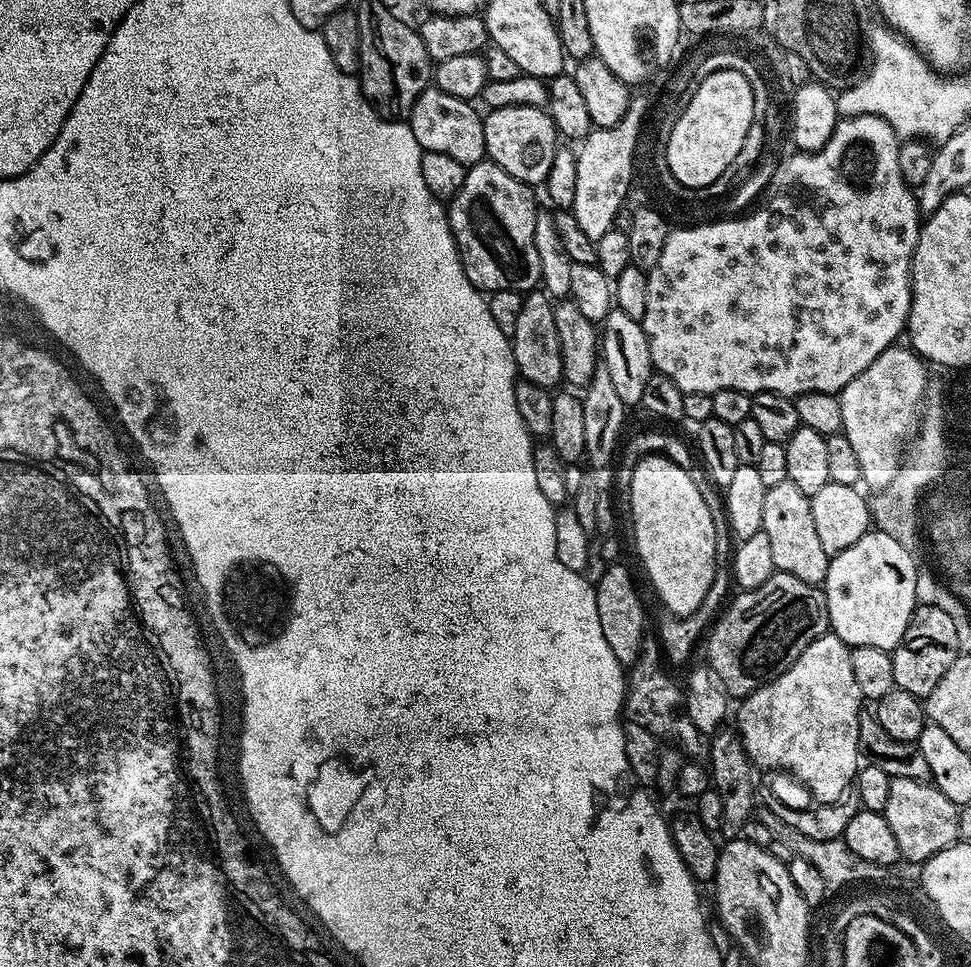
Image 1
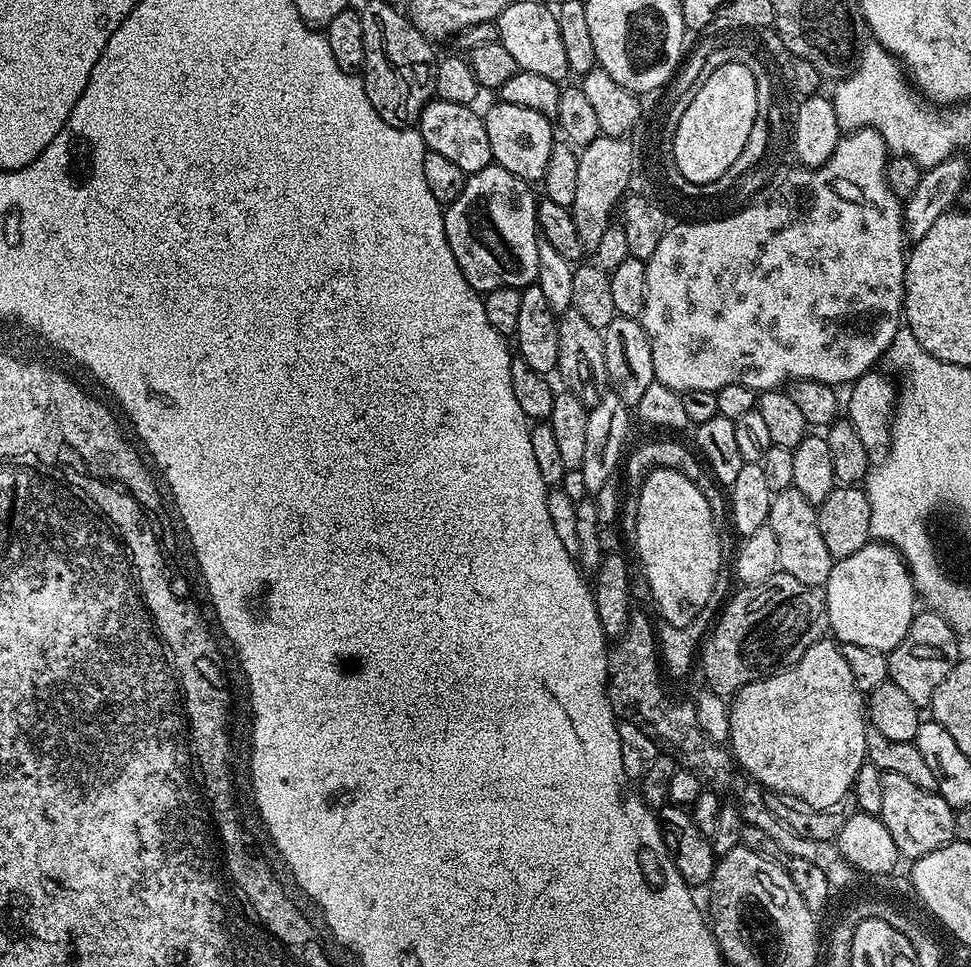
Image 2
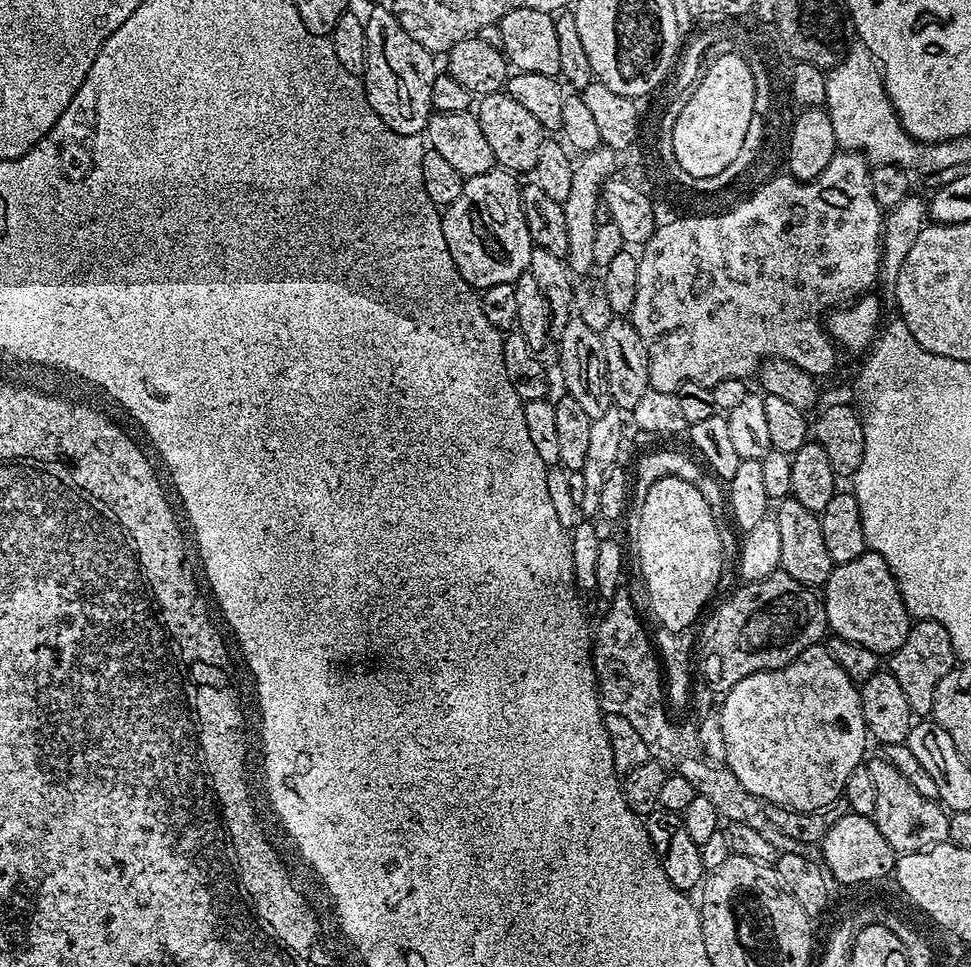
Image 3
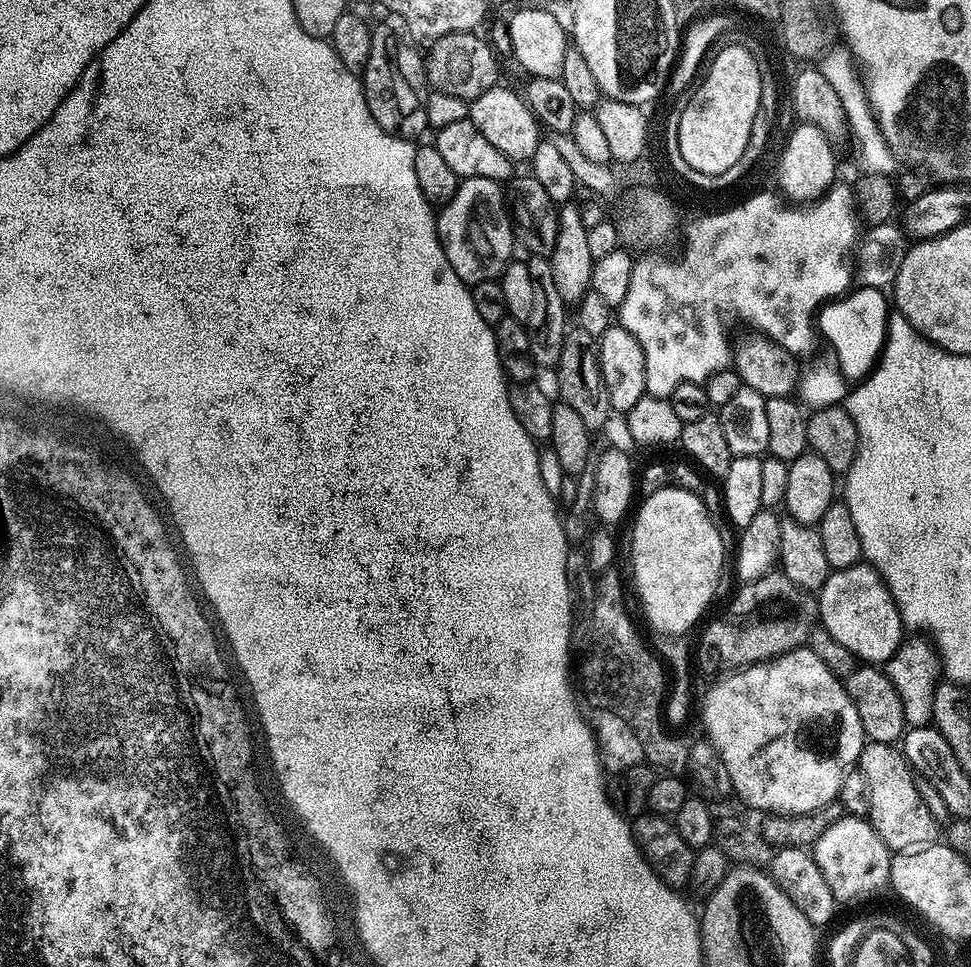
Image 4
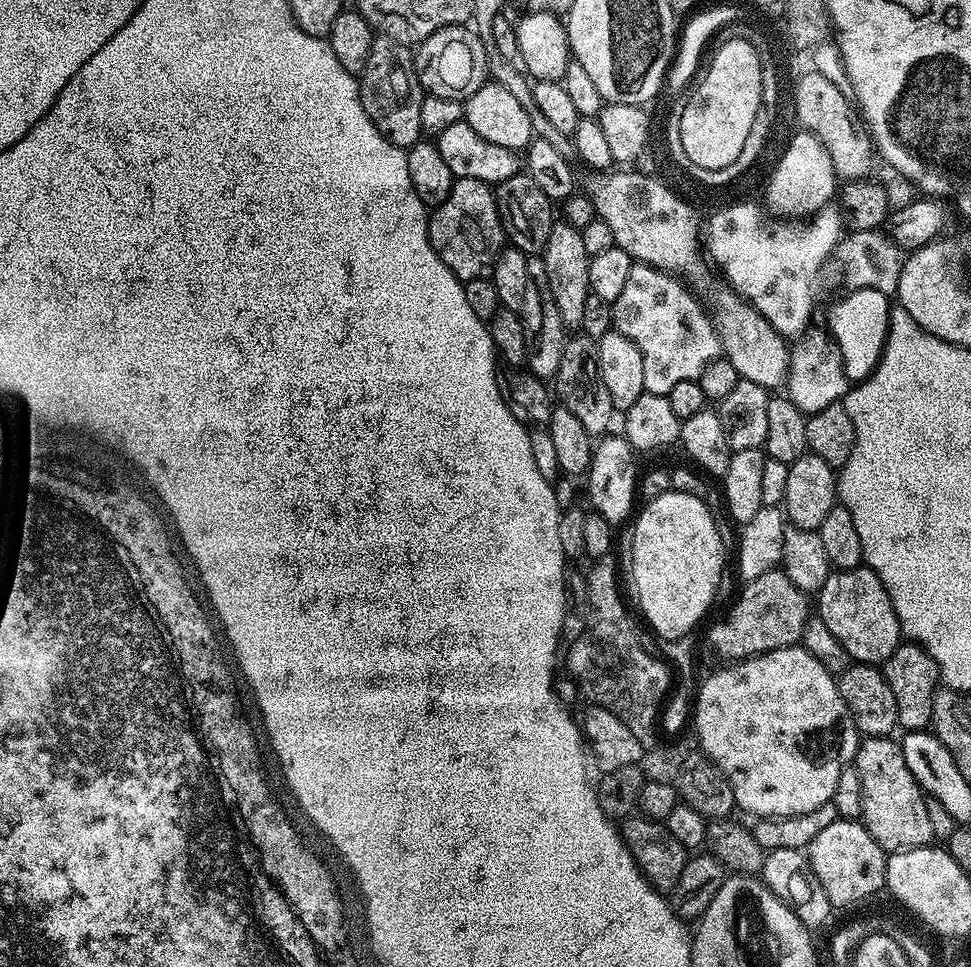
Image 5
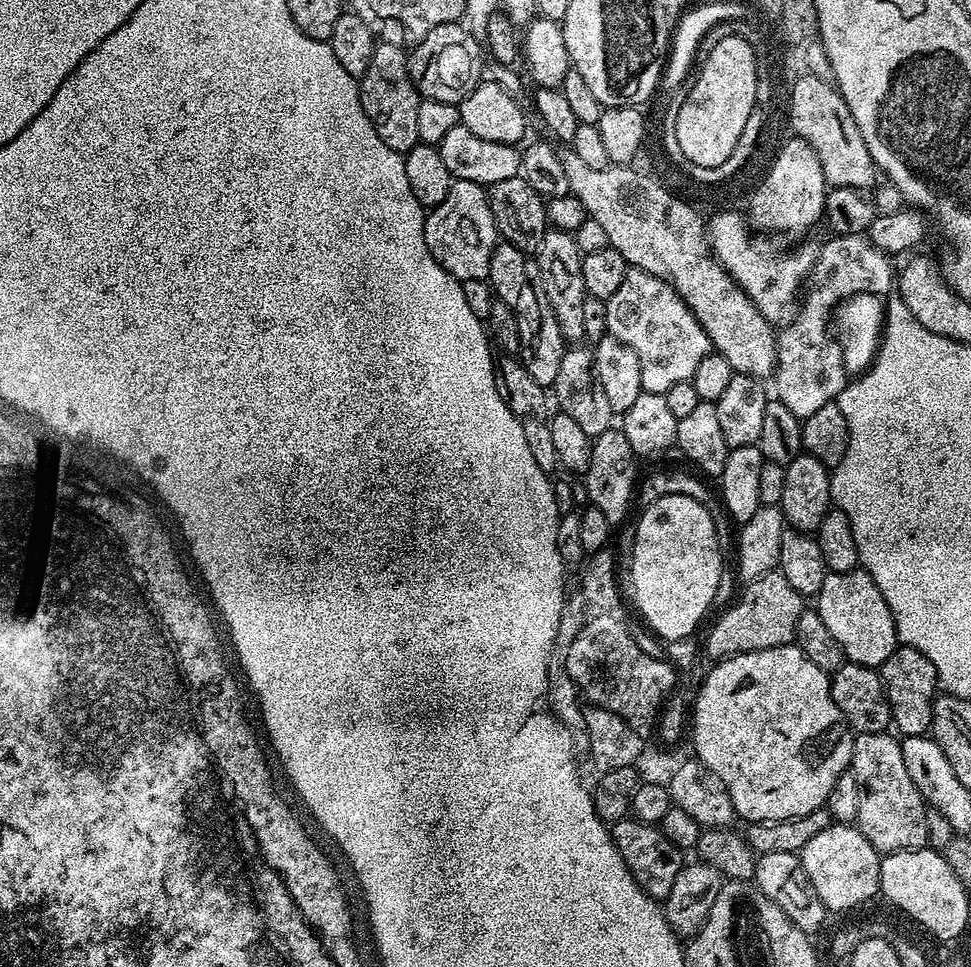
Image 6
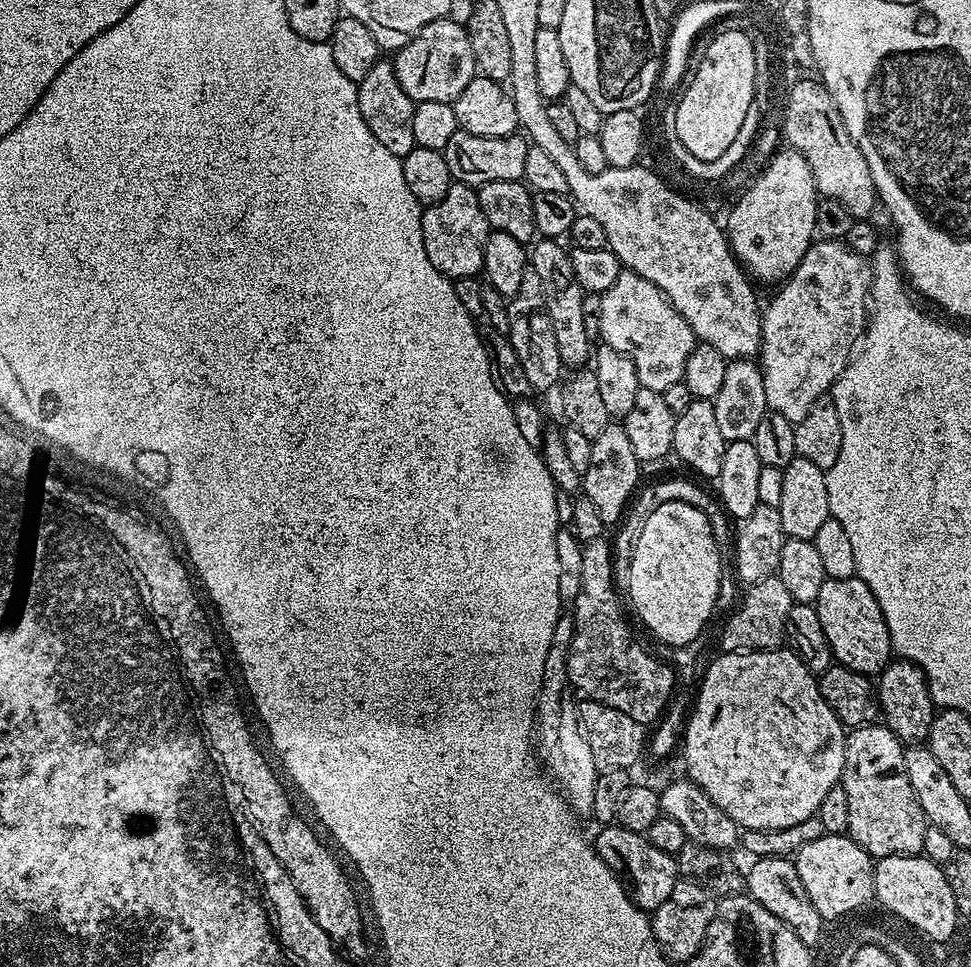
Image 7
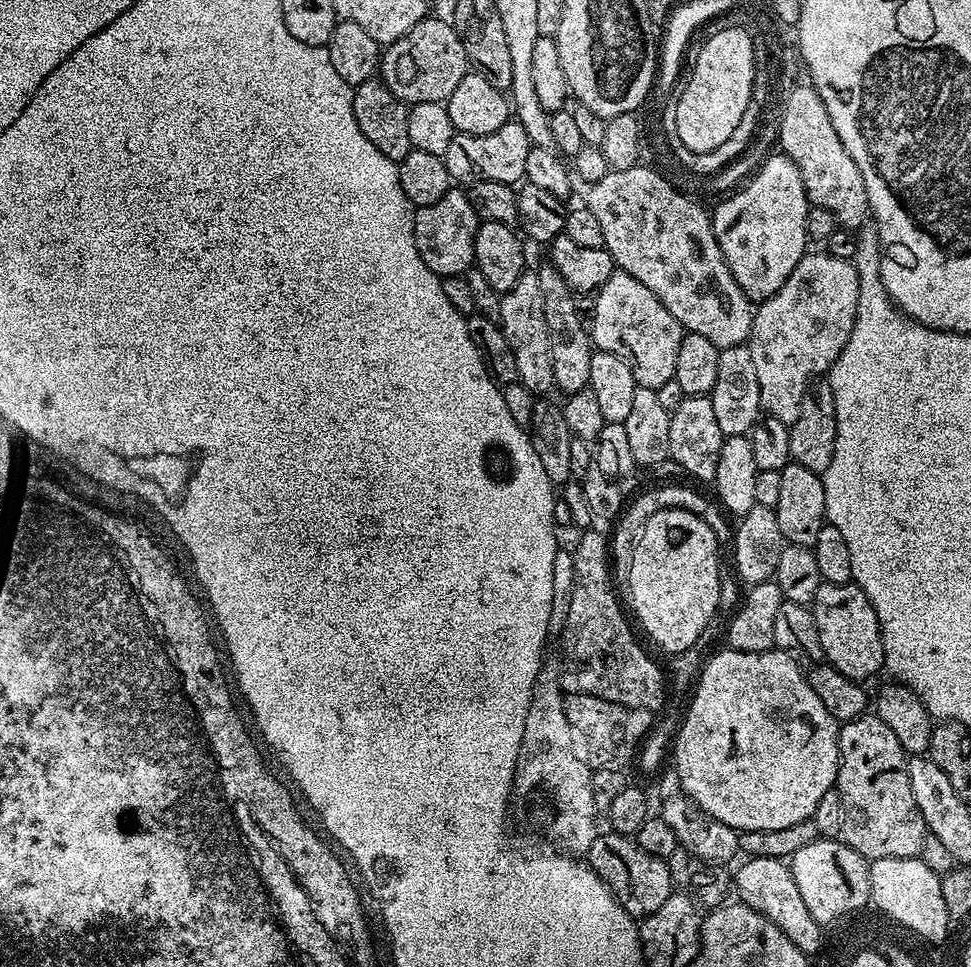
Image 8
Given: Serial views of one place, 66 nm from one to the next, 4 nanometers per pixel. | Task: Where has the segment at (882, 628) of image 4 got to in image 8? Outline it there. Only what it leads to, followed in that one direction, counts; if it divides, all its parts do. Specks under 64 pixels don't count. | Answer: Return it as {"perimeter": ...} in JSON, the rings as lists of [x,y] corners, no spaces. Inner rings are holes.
{"perimeter":[[[821,583],[811,609],[818,622],[818,638],[822,642],[824,660],[832,664],[838,674],[846,674],[846,678],[851,680],[868,682],[876,671],[879,673],[883,669],[884,651],[878,614],[874,614],[870,598],[866,598],[857,584]]]}

